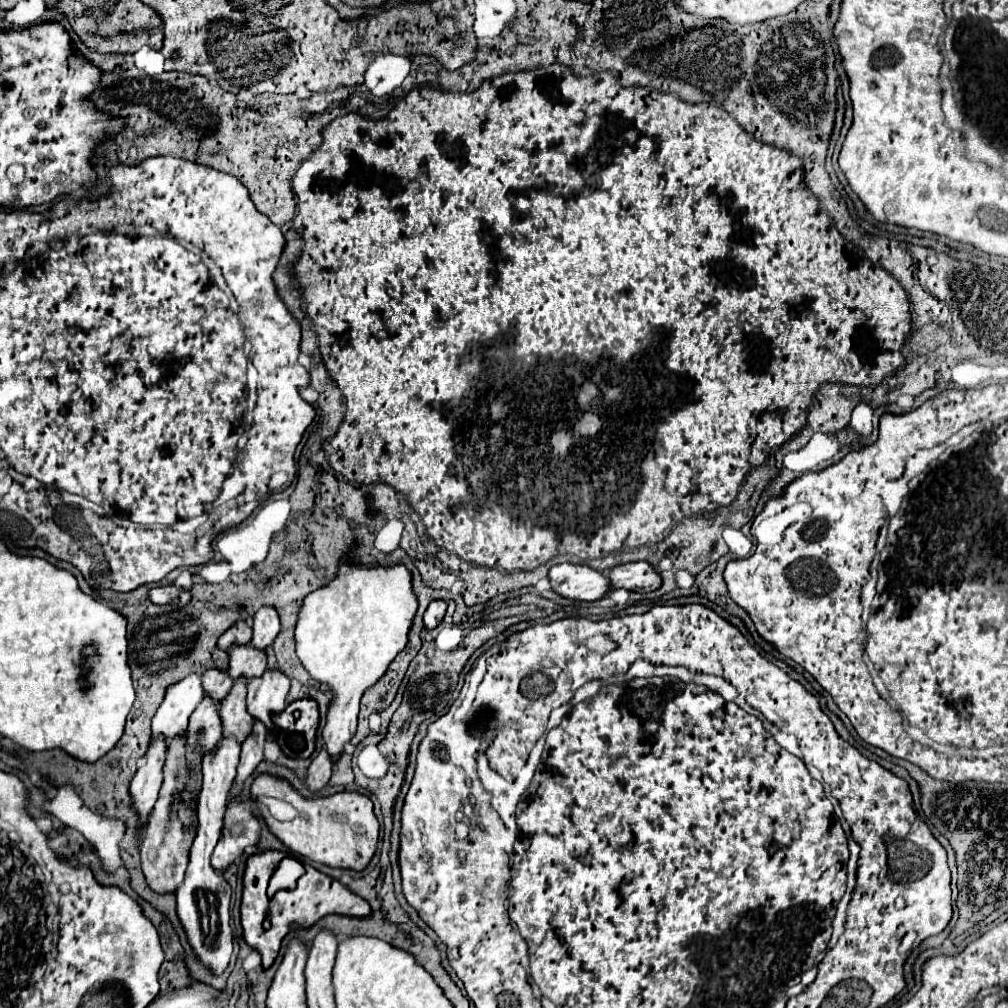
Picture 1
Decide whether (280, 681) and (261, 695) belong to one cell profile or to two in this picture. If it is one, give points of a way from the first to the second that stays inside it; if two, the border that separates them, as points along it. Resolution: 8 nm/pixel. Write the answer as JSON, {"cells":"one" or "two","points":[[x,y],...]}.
{"cells":"one","points":[[270,686]]}

